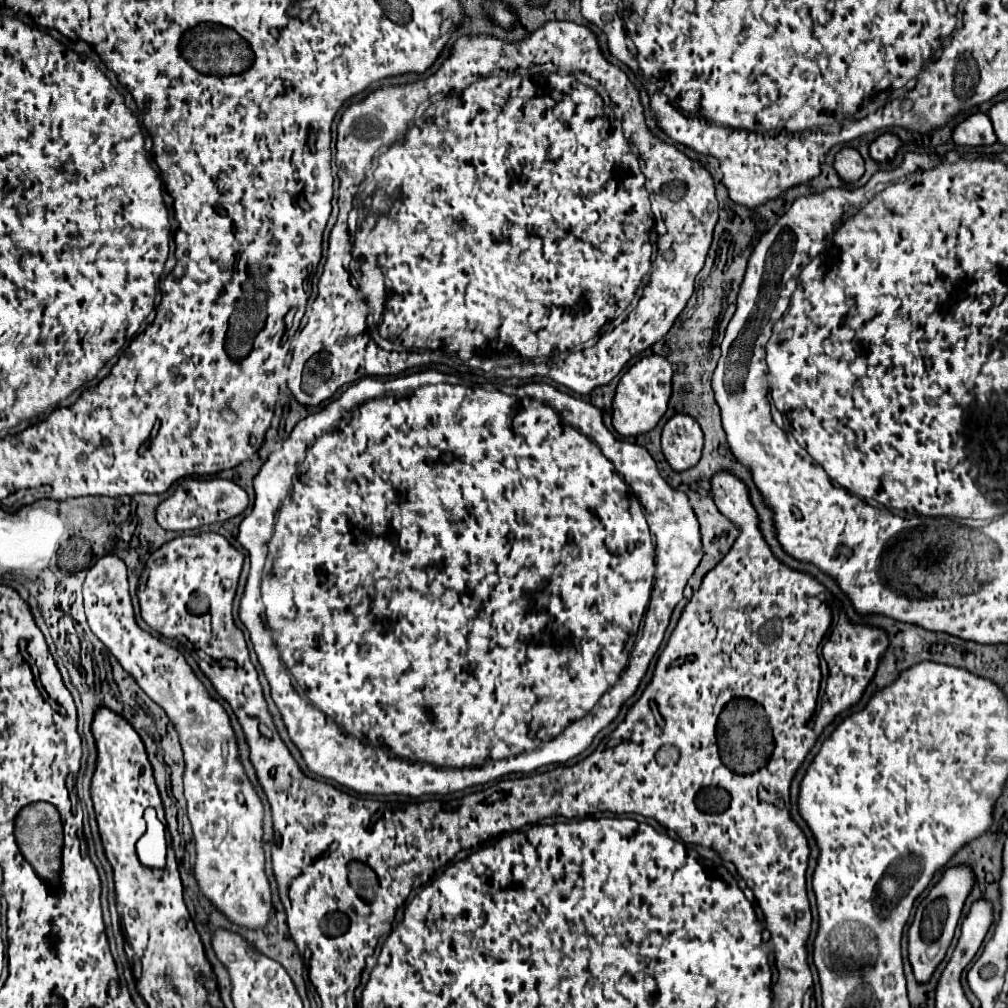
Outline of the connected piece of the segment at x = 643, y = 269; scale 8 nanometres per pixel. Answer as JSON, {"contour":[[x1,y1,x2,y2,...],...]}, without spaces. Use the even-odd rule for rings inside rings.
{"contour":[[549,21,541,29,537,29,529,39,519,41,519,43,507,43,507,41,499,41,495,37,471,37,471,39,461,37,461,39,455,41,451,57,429,79,417,81,413,85,409,83,409,85,401,85,401,87,381,87,381,89,369,93,361,103,353,103,349,109,345,109,345,113,341,117,341,123,339,123,339,129,337,129,337,135,339,137,337,137,337,157,335,157,337,161,335,163,337,163,337,175,339,175,339,219,337,219,329,235,329,257,327,257,327,263,324,266,325,271,323,271,323,275,319,279,319,285,317,285,319,293,317,293,317,299,311,303,311,307,309,307,309,311,305,315,305,327,301,329,299,339,295,343,291,365,289,365,289,379,287,379,287,386,291,389,293,397,299,403,303,403,303,405,319,405,321,401,331,399,333,393,339,387,343,387,347,383,353,383,353,381,359,381,361,375,363,377,391,377,391,375,399,375,399,373,403,373,403,371,407,371,411,367,423,365,423,355,417,355,417,351,397,353,397,351,381,349,371,339,369,327,361,325,361,321,365,323,369,311,375,317,375,325,377,325,381,337,389,339,391,343,399,343,405,349,447,351,447,355,455,355,459,359,469,359,469,357,477,355,481,359,495,361,495,365,497,365,495,375,503,375,503,377,509,377,509,367,505,367,505,363,511,363,511,359,527,359,527,363,511,363,511,377,533,377,533,375,547,377,547,373,549,373,549,379,553,379,555,383,561,383,561,385,569,387,571,391,575,391,579,395,585,395,585,393,593,391,595,387,607,385,625,367,625,363,633,355,641,353,643,349,651,347,653,343,657,343,659,339,663,339,667,335,667,331,671,329,671,325,675,323,677,315,683,311,685,303,689,301,689,297,691,297,691,293,695,289,695,277,697,277,697,273,701,271,701,267,705,263,705,257,707,257,707,251,709,251,709,245,711,245,711,237,713,237,713,227,717,223,717,209,719,207,717,207,717,199,715,199,713,177,707,173,707,169,703,165,691,161,687,155,679,153,673,145,667,145,667,143,659,141,657,137,653,137,649,133,649,129,645,125,639,93,633,87,633,83,627,79,627,75,619,67,611,65,603,57,599,45,597,45,597,37,587,27,571,23,571,21],[535,63,553,63,559,71,551,73,543,65,533,67],[517,67,531,67,531,69,527,69,525,75,521,75,521,73,515,73],[495,69,509,71,509,73,515,73,515,75,507,75,507,77,491,75],[563,71,583,71,585,75,589,75,589,77,597,79,601,85,605,85,605,89,607,89,605,103,609,103,609,107,615,105,615,107,621,109,629,141,633,145,633,149,637,149,637,153,641,155,641,163,643,163,643,173,645,175,639,169,637,157,629,151,629,143,623,137,621,127,613,127,613,119,607,113,607,109,603,105,603,99,591,87,585,87,573,75,563,73],[467,77,487,78,480,78,469,89,465,89,463,93,457,93,457,95,435,95,435,93,445,91,445,89,455,89],[421,87,429,95,435,95,435,97,431,99,431,105,423,113,423,117,419,117,415,121,413,129,407,131,407,125,409,125,409,121,413,121,417,105,421,103],[381,147,389,147,389,151,379,155,377,169,373,171,373,179,371,179,371,183,367,183,365,191,357,197,357,209,353,209,351,201,353,201,359,185,363,183,365,173,371,169,373,155],[645,186,651,193,653,191,658,193,658,189,662,189,662,194,664,193,663,189,667,191,667,213,660,213,656,207,651,207,649,193,647,193],[359,215,361,215,361,221,359,221,359,229,355,233,355,245,353,245,353,251,351,251,351,235,354,236,354,234,349,233,349,229,351,231,356,230],[349,255,353,255,353,261,351,261,349,269,351,269,351,275,357,279,357,285,359,285,361,291,355,289,349,283,349,273,345,269,345,261,349,261],[601,327,603,327,602,332,605,333,601,333,601,337,599,337,599,341,595,345,591,345,587,349,575,351,577,347,581,347,583,343,593,339,601,331]]}

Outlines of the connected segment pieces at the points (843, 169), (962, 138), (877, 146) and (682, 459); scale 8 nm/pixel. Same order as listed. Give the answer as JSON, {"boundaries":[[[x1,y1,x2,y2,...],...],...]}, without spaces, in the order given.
{"boundaries":[[[843,149,835,157,835,171,845,183,853,183,863,175,863,159,855,149]],[[975,113,975,115,967,117,963,123,959,123,955,127,953,141,957,145,981,147,981,145,997,143,997,135,995,135,991,119,987,115,985,113]],[[885,133,885,135,877,137,877,139,871,143,869,151,871,151,873,161,877,161,877,163,887,163,887,161,895,159,899,147,901,147,901,141,899,141,895,135]],[[685,413,673,415,663,427,661,447,667,463,675,473,687,471,701,457,703,433,699,423]]]}

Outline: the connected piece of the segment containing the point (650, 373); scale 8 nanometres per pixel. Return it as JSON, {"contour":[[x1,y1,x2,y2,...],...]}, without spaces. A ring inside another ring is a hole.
{"contour":[[649,355,639,359,633,367,629,367,627,373,621,377,613,399,615,431,625,437,651,431,667,411,667,403,671,397,671,381,673,381,673,365,669,363,667,357]]}

